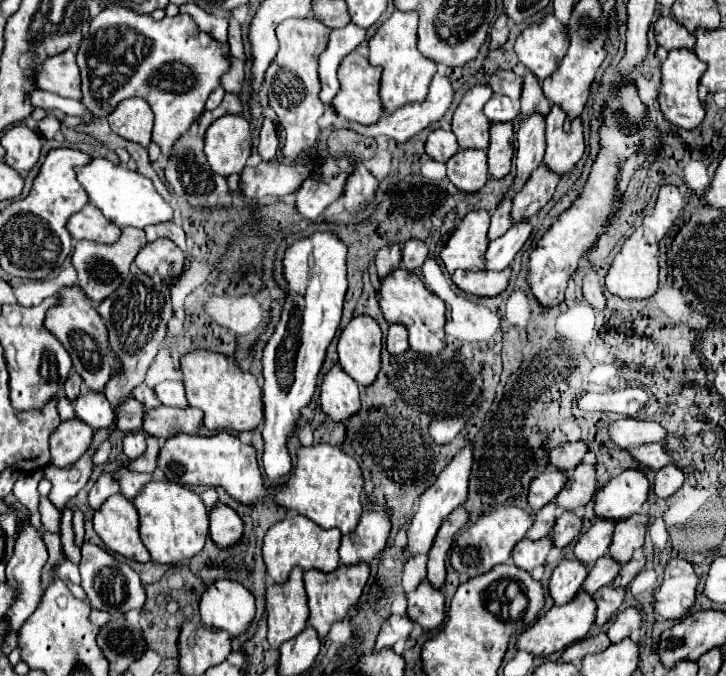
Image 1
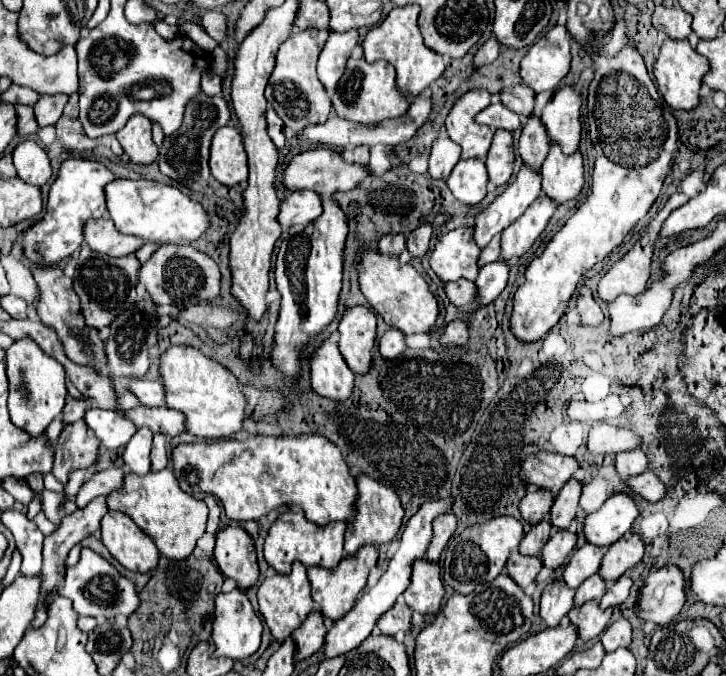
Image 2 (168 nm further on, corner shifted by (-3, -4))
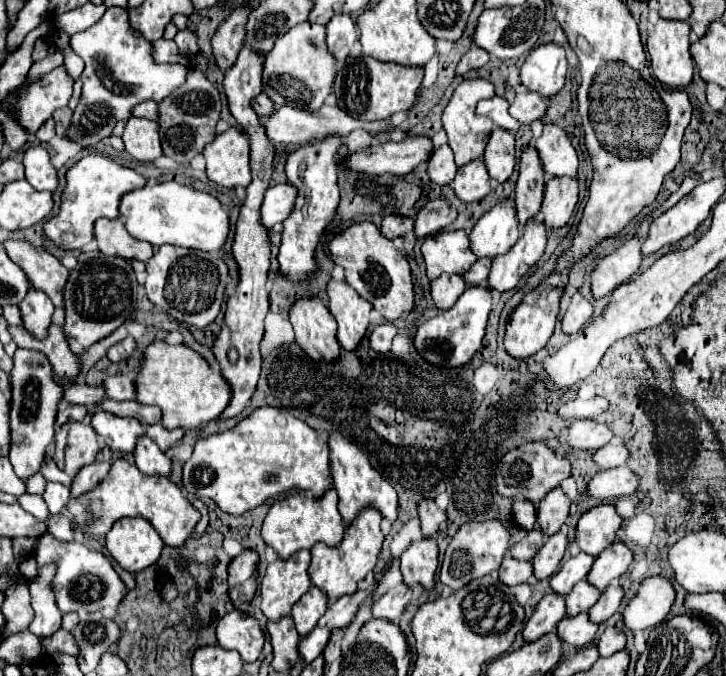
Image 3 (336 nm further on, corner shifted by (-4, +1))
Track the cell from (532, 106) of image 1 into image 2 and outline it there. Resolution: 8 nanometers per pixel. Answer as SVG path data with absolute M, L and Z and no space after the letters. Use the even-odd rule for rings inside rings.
M531 116L523 130L521 130L521 138L519 138L519 156L523 158L523 162L531 164L533 168L541 168L545 156L549 152L549 136L547 136L547 128L543 126L539 116Z

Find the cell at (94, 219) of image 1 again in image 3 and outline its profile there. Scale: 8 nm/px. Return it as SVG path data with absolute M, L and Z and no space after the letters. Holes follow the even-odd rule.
M98 219L94 227L94 237L104 255L122 257L128 261L138 259L146 263L154 253L150 243L132 239L132 235L128 235L122 219Z

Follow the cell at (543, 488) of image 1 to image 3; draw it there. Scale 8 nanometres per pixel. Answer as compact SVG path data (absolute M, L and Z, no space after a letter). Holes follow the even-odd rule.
M514 499L512 507L512 521L516 527L524 531L532 531L536 525L536 507L526 499Z

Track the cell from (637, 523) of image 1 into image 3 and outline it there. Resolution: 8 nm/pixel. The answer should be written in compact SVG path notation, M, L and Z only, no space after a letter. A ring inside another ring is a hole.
M616 541L598 555L586 581L594 585L598 591L604 591L614 579L626 573L630 563L632 563L632 551L624 543Z

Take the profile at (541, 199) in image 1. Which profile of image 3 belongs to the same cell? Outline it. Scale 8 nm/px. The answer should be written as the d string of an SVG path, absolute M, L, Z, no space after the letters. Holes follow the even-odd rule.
M534 219L524 227L524 235L516 241L516 247L508 255L492 261L492 269L486 287L496 293L506 293L518 287L520 279L540 261L546 247L546 227L542 221Z

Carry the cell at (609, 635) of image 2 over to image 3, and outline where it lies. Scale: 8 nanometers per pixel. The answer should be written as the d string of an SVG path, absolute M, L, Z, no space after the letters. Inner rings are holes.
M606 627L606 631L602 633L602 637L598 639L598 653L600 657L610 657L616 651L622 651L626 645L626 637L622 631L618 631L616 627Z

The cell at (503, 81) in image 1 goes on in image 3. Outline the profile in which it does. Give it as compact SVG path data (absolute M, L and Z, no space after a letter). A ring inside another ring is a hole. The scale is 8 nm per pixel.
M520 91L510 105L510 115L516 117L520 123L530 125L536 119L542 119L546 115L548 101L542 95L530 93L530 91Z

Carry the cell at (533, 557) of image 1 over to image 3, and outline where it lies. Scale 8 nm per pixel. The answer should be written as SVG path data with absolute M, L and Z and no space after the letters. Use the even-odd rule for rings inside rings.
M510 555L504 557L504 561L498 569L498 579L508 587L526 583L530 579L530 575L532 575L532 563L530 561L516 561Z

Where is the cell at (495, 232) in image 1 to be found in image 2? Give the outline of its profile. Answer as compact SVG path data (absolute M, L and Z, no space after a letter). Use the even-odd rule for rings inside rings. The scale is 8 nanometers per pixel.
M501 234L495 236L481 252L481 258L479 258L479 266L487 264L487 262L495 262L497 258L501 256Z

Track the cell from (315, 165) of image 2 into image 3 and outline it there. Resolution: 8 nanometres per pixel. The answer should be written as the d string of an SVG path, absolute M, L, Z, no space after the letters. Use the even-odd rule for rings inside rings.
M406 135L402 141L384 141L374 143L354 155L350 155L344 165L346 169L354 169L358 173L368 175L408 175L420 163L426 163L432 157L434 145L430 137L424 135Z

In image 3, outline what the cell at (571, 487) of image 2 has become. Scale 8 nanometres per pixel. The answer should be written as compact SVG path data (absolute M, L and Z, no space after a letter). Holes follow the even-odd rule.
M556 487L556 491L550 491L536 507L536 521L540 525L540 531L550 537L554 535L564 521L568 519L568 509L570 509L572 501L562 493L560 487Z

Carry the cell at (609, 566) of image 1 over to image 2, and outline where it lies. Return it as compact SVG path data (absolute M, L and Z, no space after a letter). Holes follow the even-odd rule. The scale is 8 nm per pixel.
M593 574L589 576L579 588L577 588L577 594L575 594L575 606L587 602L587 600L599 600L607 590L607 582L599 576L599 574Z

